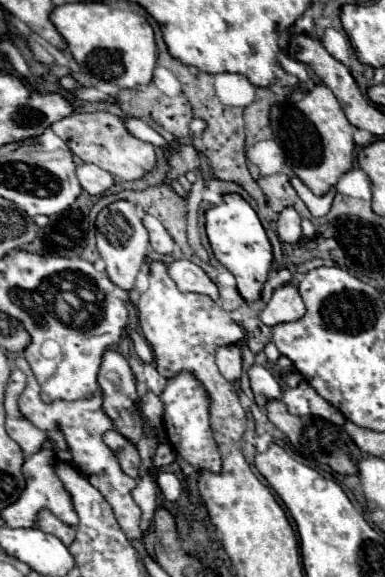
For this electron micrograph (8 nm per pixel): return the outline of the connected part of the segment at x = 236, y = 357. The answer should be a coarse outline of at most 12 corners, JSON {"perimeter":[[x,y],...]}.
{"perimeter":[[238,345],[216,351],[216,365],[228,381],[242,377]]}

